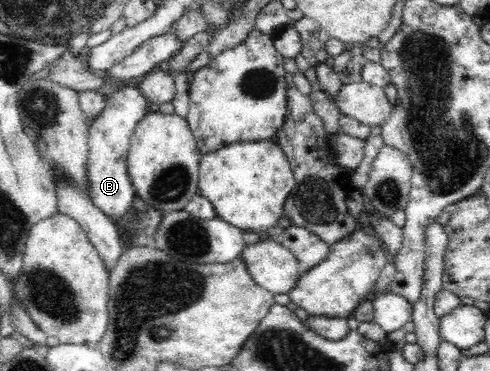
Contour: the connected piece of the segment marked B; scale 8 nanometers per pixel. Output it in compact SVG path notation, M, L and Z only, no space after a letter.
M120 84L119 89L107 97L106 107L89 127L87 194L95 206L114 222L130 210L135 198L135 190L128 175L127 158L132 134L148 112L146 99L139 88Z

